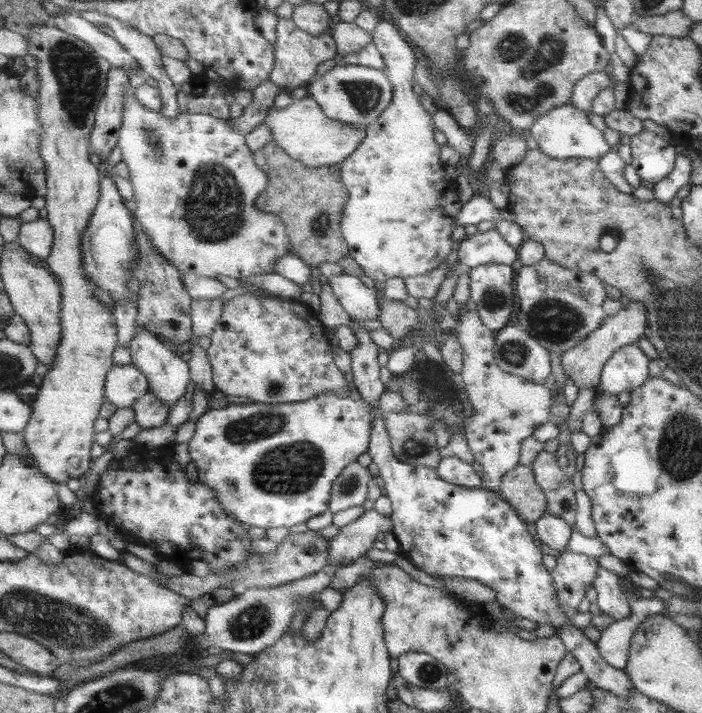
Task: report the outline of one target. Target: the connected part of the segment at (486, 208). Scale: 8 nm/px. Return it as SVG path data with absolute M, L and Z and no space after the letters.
M473 194L461 209L456 224L464 227L468 224L475 225L478 222L481 222L481 220L490 220L495 223L495 220L513 221L514 218L515 215L507 206L495 208L489 199Z

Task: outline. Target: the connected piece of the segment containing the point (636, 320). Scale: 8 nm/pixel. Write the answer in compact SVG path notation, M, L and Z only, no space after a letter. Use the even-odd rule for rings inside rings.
M634 300L623 301L623 307L617 311L615 315L605 315L601 324L589 332L589 334L569 350L559 354L564 376L573 382L573 386L577 390L585 390L586 388L596 388L600 381L599 375L601 367L605 361L623 345L635 345L639 340L639 336L645 330L646 316L642 302Z

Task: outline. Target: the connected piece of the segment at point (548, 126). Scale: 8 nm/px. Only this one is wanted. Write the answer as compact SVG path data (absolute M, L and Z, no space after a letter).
M569 102L557 106L534 119L528 130L528 140L543 154L556 159L569 157L599 159L611 148L605 143L602 132L591 126L588 114L589 112L579 110Z

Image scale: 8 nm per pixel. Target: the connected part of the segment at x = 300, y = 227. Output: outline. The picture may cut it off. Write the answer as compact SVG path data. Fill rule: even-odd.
M274 141L254 153L256 163L268 173L267 191L256 200L257 207L283 218L292 252L312 267L323 262L339 263L350 251L342 235L342 218L349 202L349 191L342 180L341 165L313 168L295 160Z

